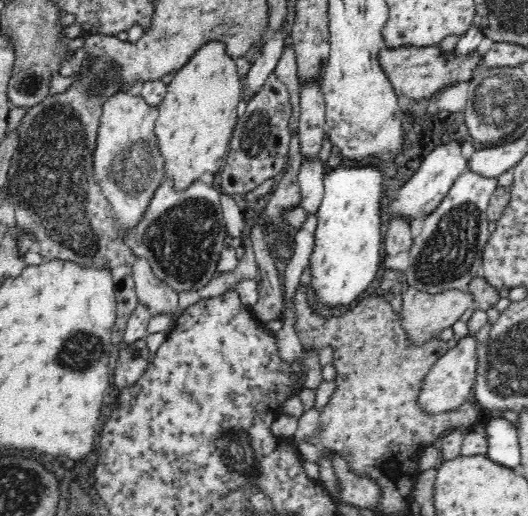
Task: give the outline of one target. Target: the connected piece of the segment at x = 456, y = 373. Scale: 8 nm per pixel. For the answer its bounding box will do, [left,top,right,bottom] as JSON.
[418,335,477,414]

